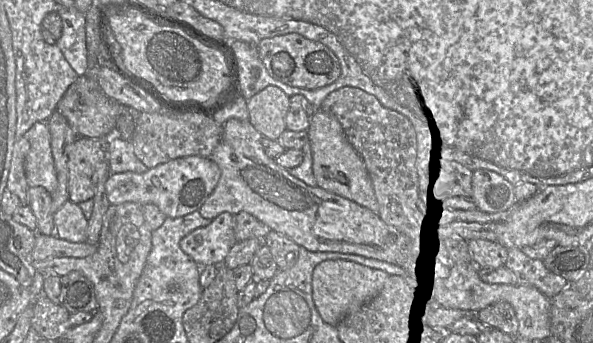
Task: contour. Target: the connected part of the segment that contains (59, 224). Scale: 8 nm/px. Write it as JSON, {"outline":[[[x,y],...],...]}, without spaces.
{"outline":[[[66,201],[54,214],[55,236],[71,243],[87,240],[88,220],[79,205]]]}

